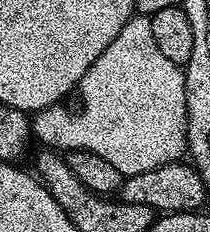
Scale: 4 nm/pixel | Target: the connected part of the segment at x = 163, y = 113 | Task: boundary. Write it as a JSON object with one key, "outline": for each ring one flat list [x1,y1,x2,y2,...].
{"outline":[[134,16,129,18,127,24,123,24,123,28,119,28,119,36,115,36,115,40,111,40,111,44,107,44,107,48,103,48,103,52,99,52,99,60,95,60,95,64,91,64,91,68,87,68,87,72,83,76,79,87,80,94,81,107,74,114,65,107,65,104,58,104,48,106,46,110,38,110,32,115,31,134,36,141,37,138,41,141,40,145,42,147,52,148,58,152,68,152,70,150,95,152,95,156,103,156,103,160,107,160,113,167,119,168,119,172,123,176,138,174,139,172,151,172,151,168,159,168,163,164,176,162,186,153,189,133,187,132,185,71,182,67,171,64,171,60,167,60,167,56,163,56,163,52,159,52,159,48,155,44,155,35,151,32,151,20,148,16]]}

